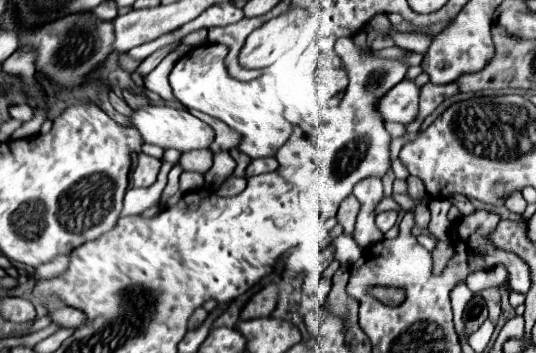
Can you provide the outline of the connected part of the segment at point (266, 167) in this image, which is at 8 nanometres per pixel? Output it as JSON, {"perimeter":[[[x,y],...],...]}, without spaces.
{"perimeter":[[[270,156],[270,158],[256,158],[250,162],[250,166],[246,168],[246,176],[256,176],[256,174],[264,174],[264,172],[274,172],[278,168],[278,162]]]}

